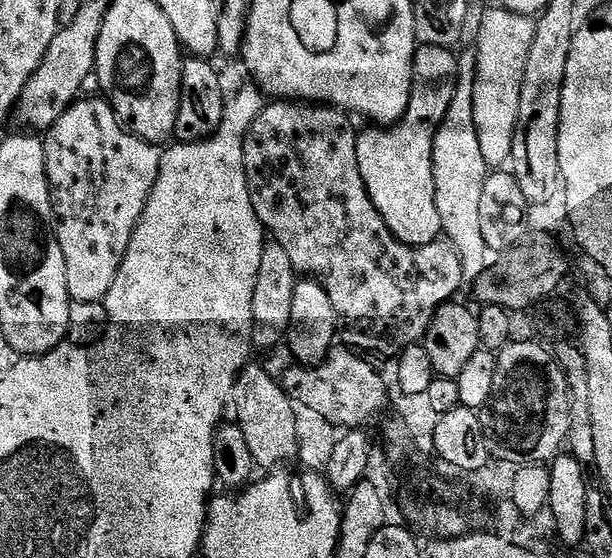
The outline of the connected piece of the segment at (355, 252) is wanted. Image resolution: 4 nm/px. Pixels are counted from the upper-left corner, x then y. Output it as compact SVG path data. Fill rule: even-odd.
M271 101L264 106L263 111L249 125L247 135L243 138L243 164L247 174L247 188L249 201L253 201L253 213L257 213L259 223L264 232L285 251L289 257L291 268L300 276L310 277L320 285L335 310L335 321L338 334L344 339L348 348L359 353L376 351L379 355L398 356L407 347L418 344L427 334L431 318L445 303L450 303L456 298L459 285L464 284L462 277L462 262L459 252L446 241L436 241L424 247L406 247L401 240L385 225L381 213L373 205L369 193L365 189L365 181L361 181L361 169L357 169L357 127L351 124L352 116L338 107L316 105L310 101Z

